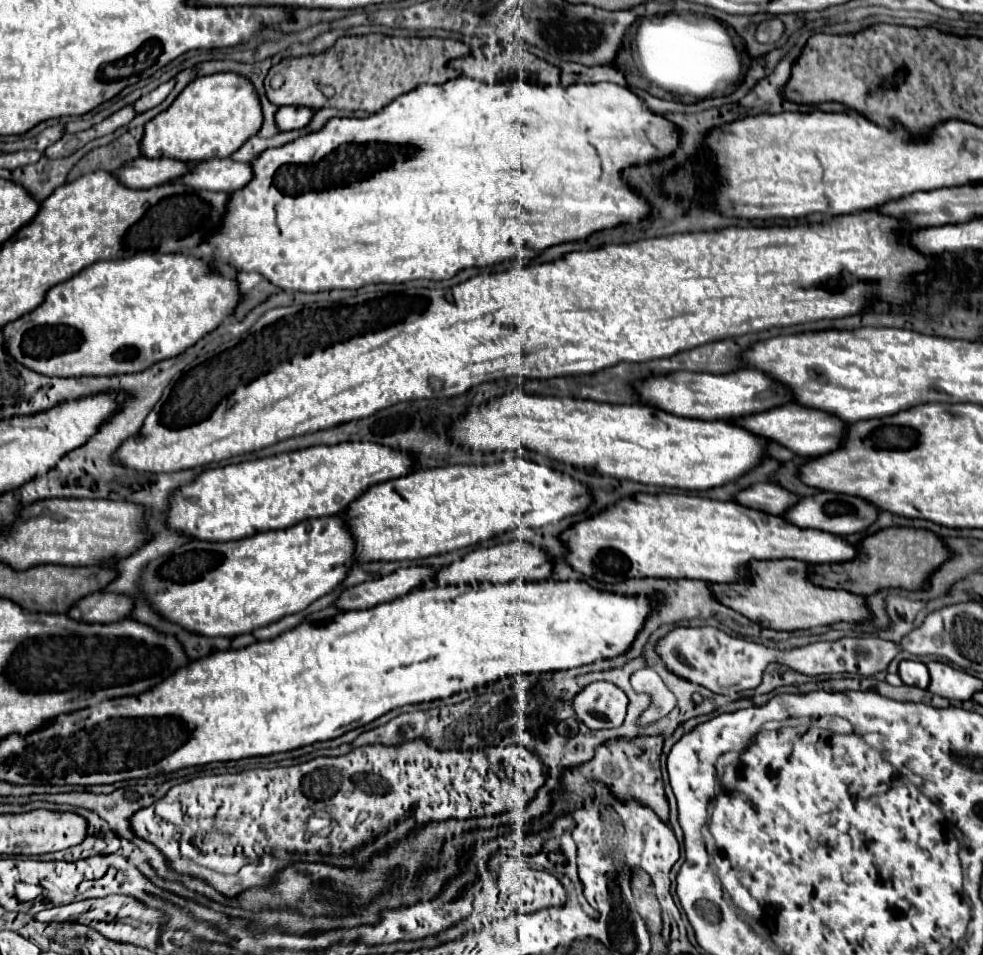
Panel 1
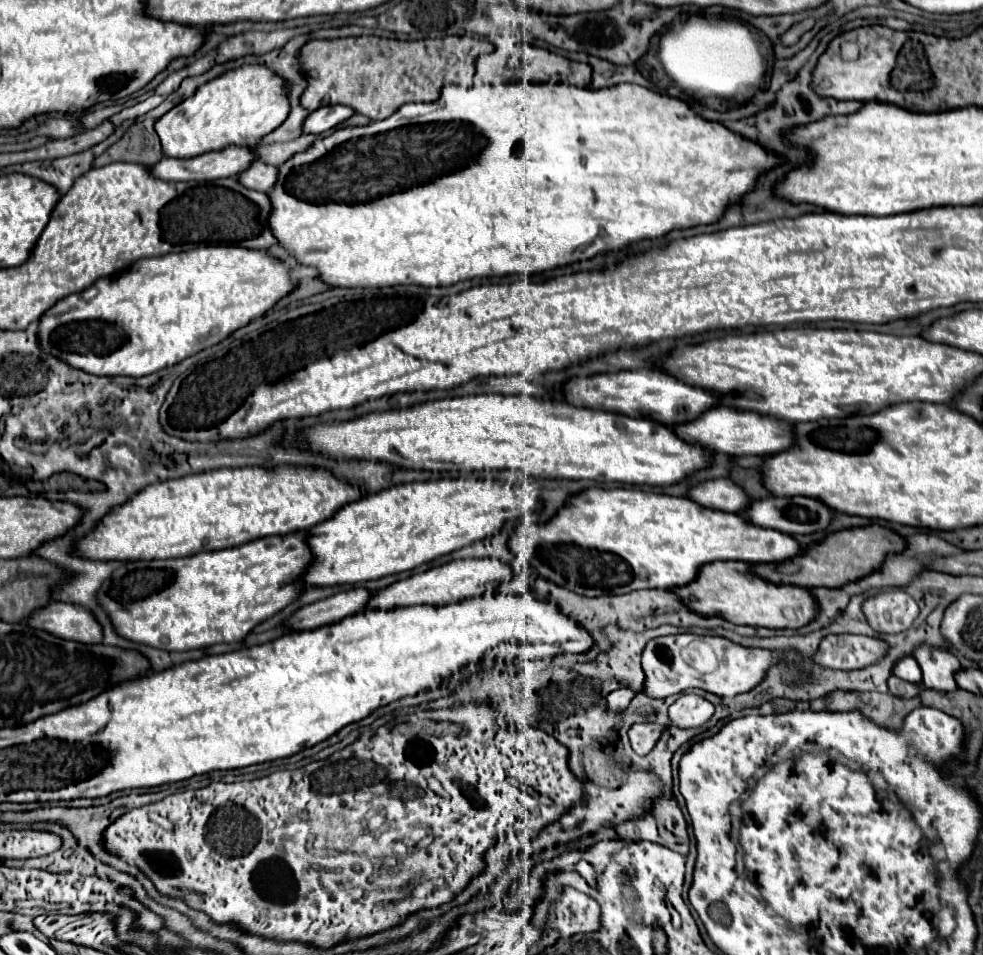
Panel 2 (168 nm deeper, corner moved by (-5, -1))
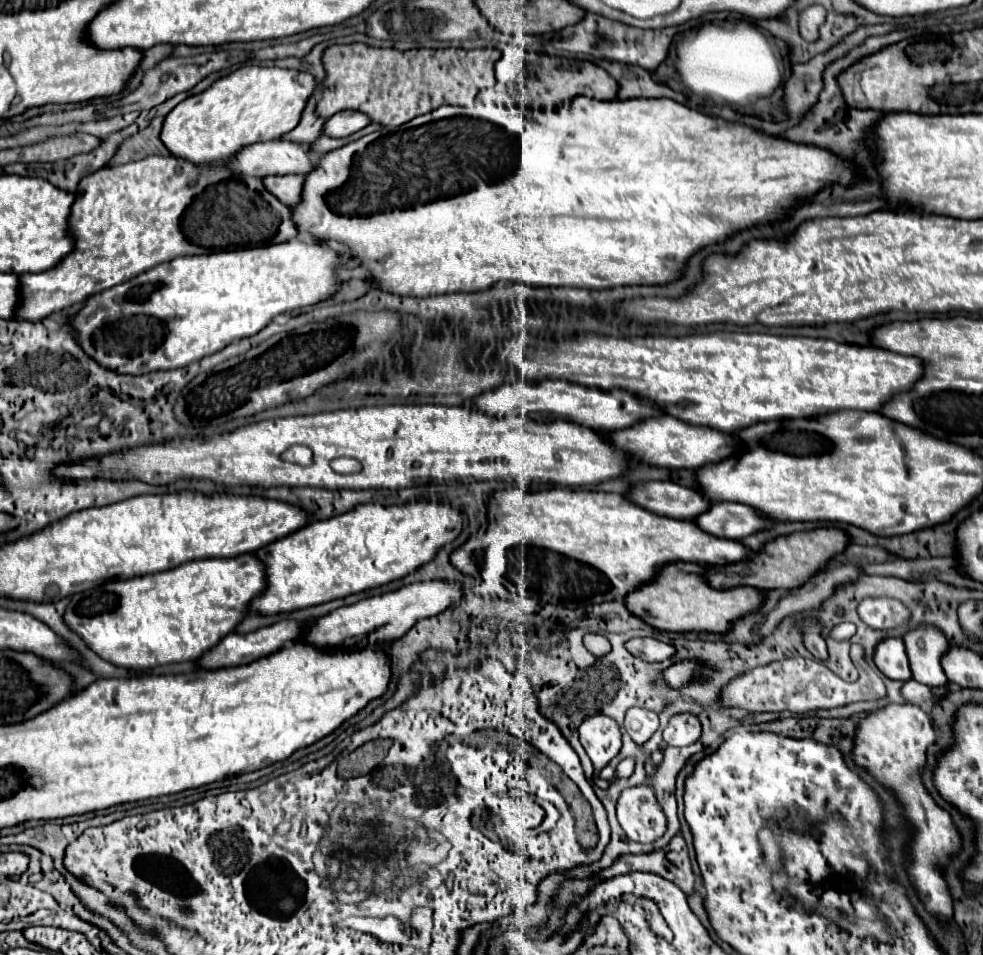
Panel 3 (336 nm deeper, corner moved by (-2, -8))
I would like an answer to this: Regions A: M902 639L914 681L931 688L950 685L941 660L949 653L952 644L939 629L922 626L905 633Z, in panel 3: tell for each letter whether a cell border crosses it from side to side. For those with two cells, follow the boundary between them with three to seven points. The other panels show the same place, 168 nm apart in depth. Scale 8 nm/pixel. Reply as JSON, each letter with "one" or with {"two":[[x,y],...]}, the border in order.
{"A":"one"}

